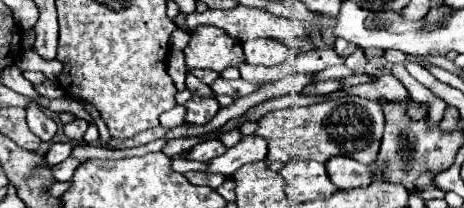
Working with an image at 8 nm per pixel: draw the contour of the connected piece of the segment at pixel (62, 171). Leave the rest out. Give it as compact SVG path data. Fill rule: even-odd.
M66 158L64 162L60 162L60 164L56 164L56 166L52 168L52 174L54 174L54 178L56 178L58 182L66 182L66 180L70 180L70 178L72 178L74 170L76 170L82 162L84 162L84 160Z

